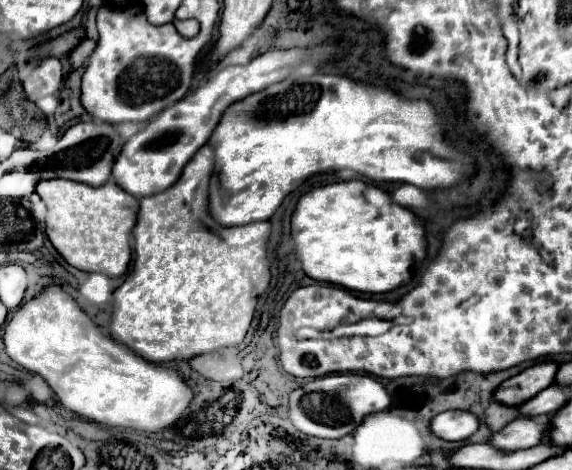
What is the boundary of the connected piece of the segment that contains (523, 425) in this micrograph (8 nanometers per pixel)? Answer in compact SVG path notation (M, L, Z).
M514 419L504 429L490 435L488 445L498 451L520 451L534 447L542 441L546 433L546 425L536 423L532 419Z

